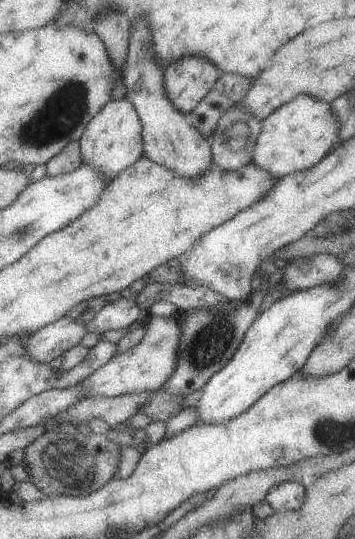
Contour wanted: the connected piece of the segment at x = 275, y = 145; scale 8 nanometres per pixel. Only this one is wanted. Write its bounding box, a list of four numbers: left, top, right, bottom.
[251,94,339,180]

